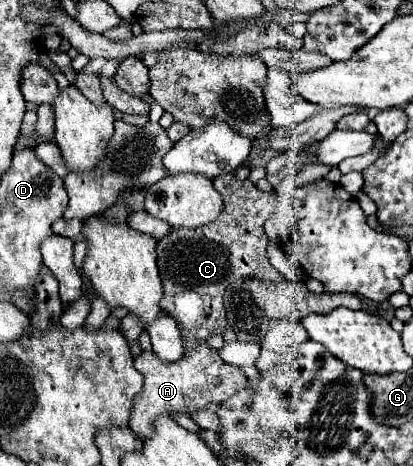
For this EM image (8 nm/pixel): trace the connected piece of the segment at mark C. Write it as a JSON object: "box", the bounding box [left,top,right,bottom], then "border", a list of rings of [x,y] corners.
{"box":[157,174,283,352],"border":[[[235,174],[217,176],[213,184],[223,196],[219,218],[201,228],[171,228],[169,236],[157,242],[157,266],[163,282],[159,306],[179,322],[185,338],[185,352],[191,350],[195,340],[205,340],[209,334],[223,334],[227,328],[223,292],[229,282],[237,278],[283,280],[265,254],[269,238],[263,224],[275,210],[275,194],[257,190],[249,180],[237,180]]]}

